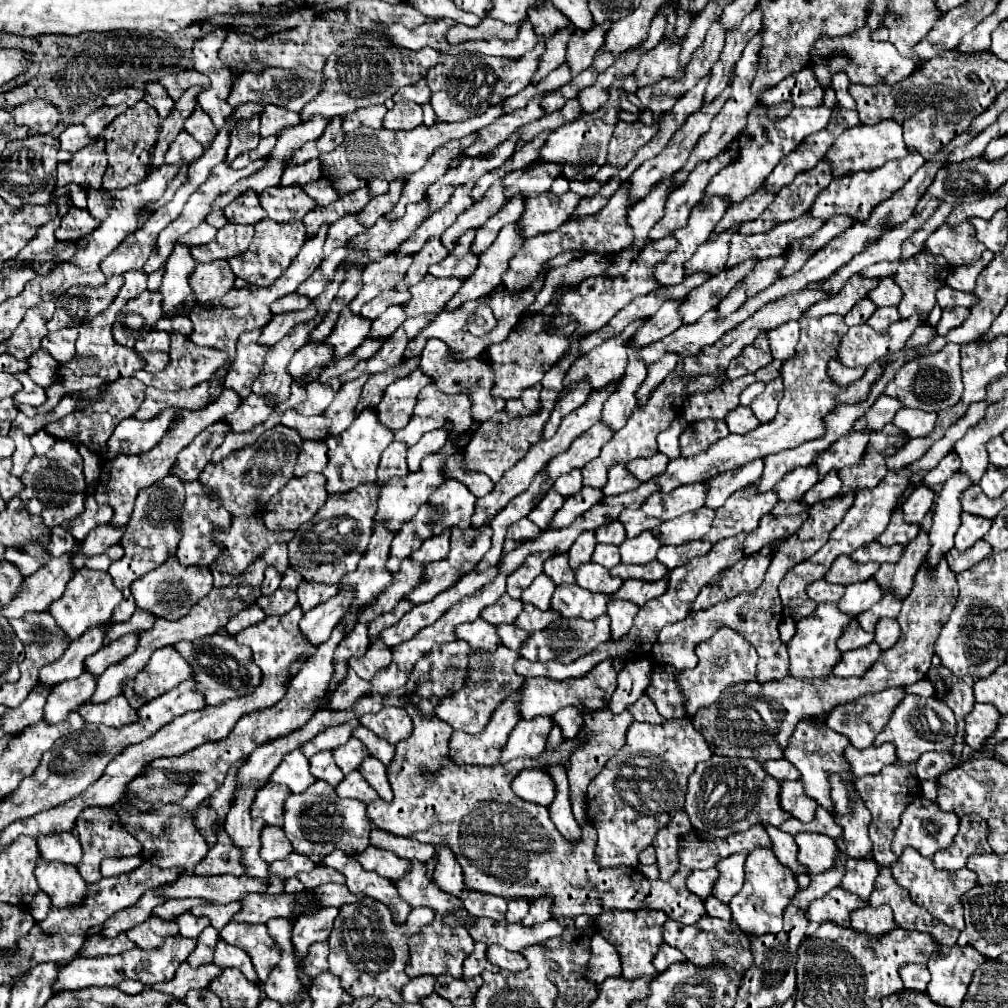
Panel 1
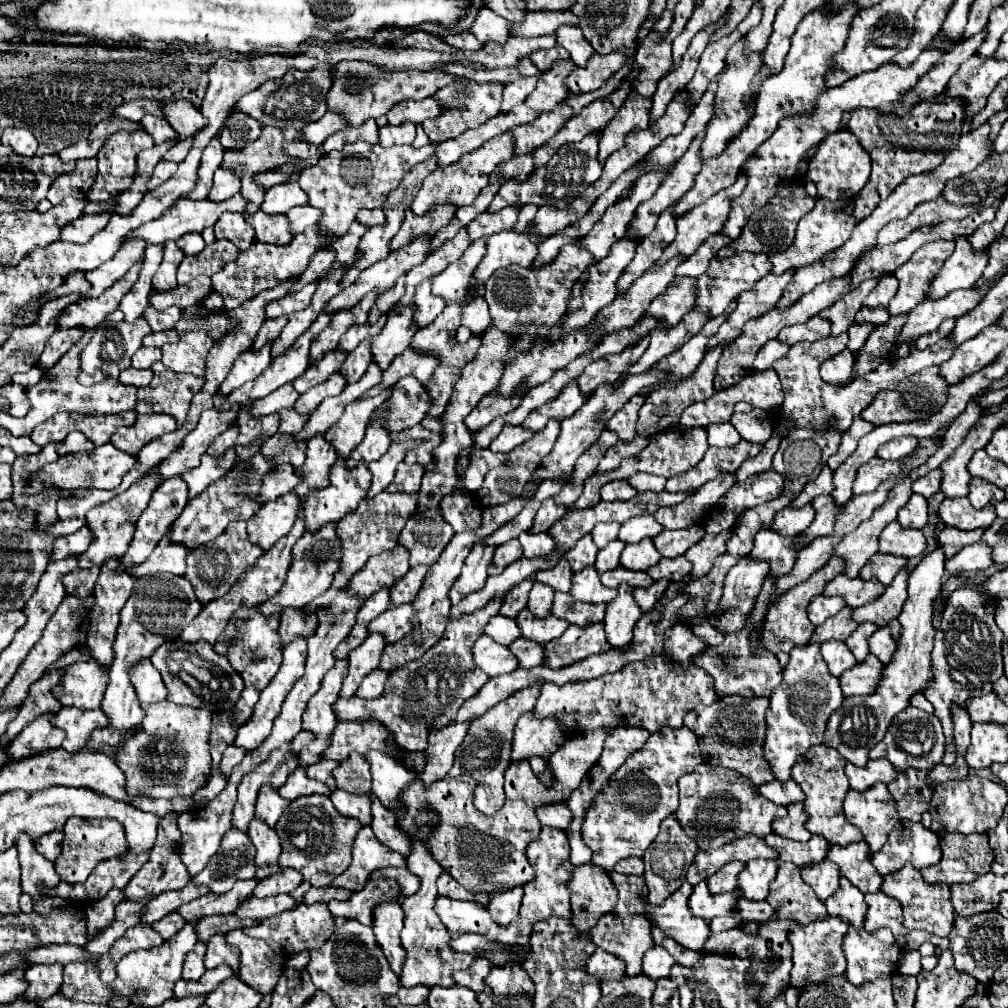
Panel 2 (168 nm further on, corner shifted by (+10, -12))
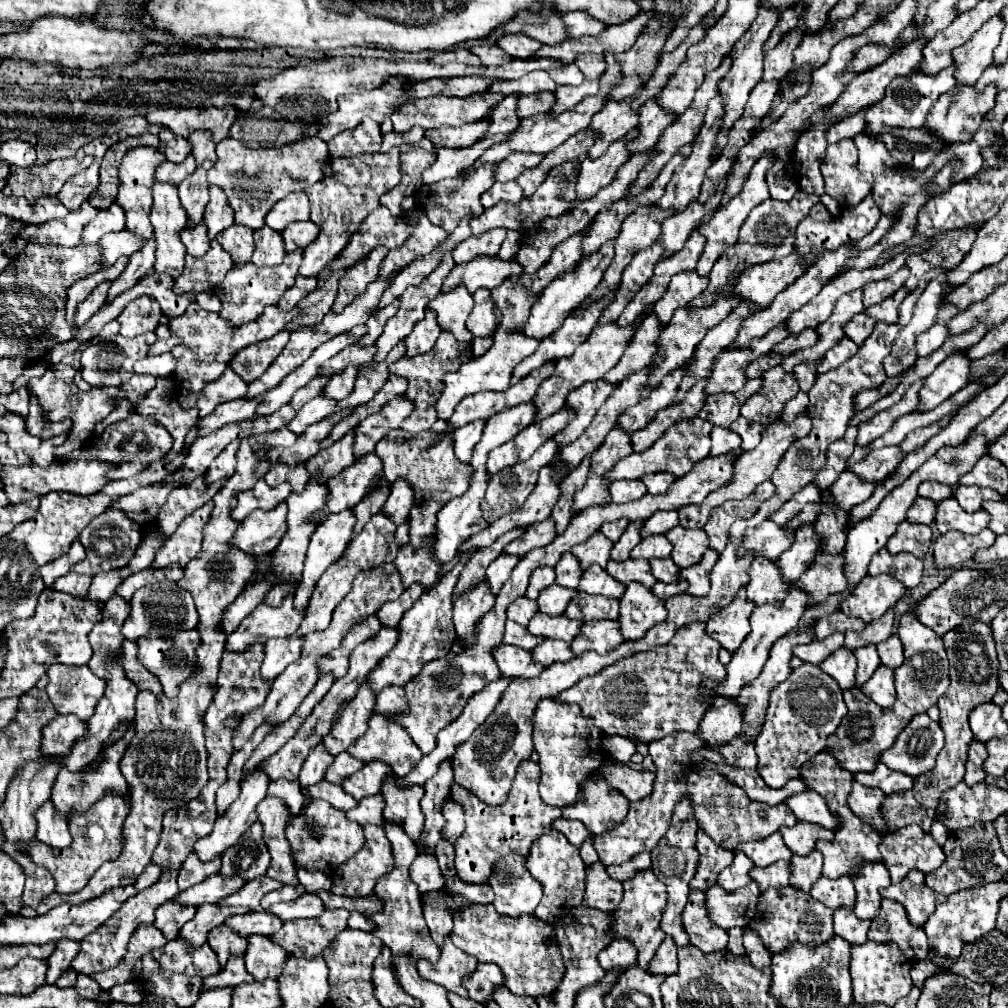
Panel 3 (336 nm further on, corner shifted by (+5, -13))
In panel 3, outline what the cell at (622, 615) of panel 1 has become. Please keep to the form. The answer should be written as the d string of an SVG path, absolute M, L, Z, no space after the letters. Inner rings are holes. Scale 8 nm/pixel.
M628 584L620 598L620 630L624 640L642 638L652 626L666 620L668 612L664 600L656 598L644 584Z

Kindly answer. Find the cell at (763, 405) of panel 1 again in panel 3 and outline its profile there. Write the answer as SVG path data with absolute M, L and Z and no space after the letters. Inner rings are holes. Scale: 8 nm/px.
M740 416L740 418L730 426L730 430L736 432L736 434L742 438L740 448L742 448L744 452L748 452L748 450L756 448L756 444L760 442L760 434L762 434L764 426L762 426L762 424L756 424L756 422L750 422L750 420L746 420L746 418Z

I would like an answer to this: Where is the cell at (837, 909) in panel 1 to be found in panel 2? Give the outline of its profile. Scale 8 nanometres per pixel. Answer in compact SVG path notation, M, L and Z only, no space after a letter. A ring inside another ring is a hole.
M827 915L825 919L813 921L805 927L797 925L789 933L789 941L793 945L793 969L791 969L791 985L803 987L803 983L811 981L825 981L831 975L843 975L845 973L845 955L841 949L843 937L849 929L849 923L845 923L841 917Z

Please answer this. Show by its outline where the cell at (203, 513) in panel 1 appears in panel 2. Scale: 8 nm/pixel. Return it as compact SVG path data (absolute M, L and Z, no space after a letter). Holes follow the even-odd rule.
M171 529L163 539L157 543L155 551L147 557L145 563L131 567L131 573L135 577L147 577L157 573L173 573L173 575L185 575L187 563L185 557L189 555L189 549L183 543L173 543L169 539Z

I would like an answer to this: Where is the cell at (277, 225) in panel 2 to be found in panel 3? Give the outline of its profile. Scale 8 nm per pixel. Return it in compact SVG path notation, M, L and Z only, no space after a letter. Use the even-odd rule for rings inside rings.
M264 226L254 232L254 256L252 264L256 266L278 266L286 252L284 252L284 240L280 240L280 232L272 232L272 228Z

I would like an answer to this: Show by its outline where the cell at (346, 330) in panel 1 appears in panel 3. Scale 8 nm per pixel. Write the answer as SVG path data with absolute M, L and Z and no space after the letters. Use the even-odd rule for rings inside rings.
M318 376L316 380L310 380L304 388L300 388L298 392L296 392L296 396L292 398L292 408L298 412L308 400L312 400L312 398L316 398L322 390L324 390L324 384L326 384L328 380L324 380L324 376Z

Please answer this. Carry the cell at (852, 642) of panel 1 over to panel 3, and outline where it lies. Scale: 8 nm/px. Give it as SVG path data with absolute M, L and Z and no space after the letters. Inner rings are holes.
M846 648L836 650L832 656L828 656L828 660L824 660L824 664L820 664L820 670L828 676L832 676L842 690L846 688L854 688L854 674L856 674L856 658L852 652L848 652Z

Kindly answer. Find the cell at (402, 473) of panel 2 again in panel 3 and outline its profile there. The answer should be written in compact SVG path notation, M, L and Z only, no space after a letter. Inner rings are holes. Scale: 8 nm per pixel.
M396 480L390 488L390 496L382 508L382 512L396 524L404 524L408 520L408 508L412 508L412 488L404 480Z

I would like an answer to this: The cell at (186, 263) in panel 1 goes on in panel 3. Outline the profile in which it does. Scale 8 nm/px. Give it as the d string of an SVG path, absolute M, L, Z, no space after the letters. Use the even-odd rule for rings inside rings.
M154 184L152 196L154 204L150 222L156 240L154 270L176 278L184 268L186 256L186 248L180 242L180 230L186 226L186 212L178 200L178 190L170 184Z

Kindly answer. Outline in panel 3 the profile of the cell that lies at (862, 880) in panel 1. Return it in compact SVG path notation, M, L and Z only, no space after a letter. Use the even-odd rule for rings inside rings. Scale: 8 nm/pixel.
M838 908L834 912L834 934L844 938L852 946L866 942L868 928L870 928L870 922L856 920L856 914L848 912L848 908Z

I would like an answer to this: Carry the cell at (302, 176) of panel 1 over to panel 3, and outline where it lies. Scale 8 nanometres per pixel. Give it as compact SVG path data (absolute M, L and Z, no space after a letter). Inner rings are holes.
M294 192L294 194L288 194L284 200L280 200L280 204L276 204L272 208L272 212L268 212L266 224L272 230L282 232L290 222L308 220L308 216L310 216L310 212L308 212L306 192Z

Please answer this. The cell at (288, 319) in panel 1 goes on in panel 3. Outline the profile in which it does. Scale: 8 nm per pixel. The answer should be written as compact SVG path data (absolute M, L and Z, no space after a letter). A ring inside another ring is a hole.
M226 368L224 374L212 384L208 384L202 392L180 390L178 402L180 402L180 408L184 410L198 408L198 414L202 418L202 416L208 416L208 412L212 412L218 404L244 398L246 390L248 390L248 384L242 382L242 378L236 376L236 372L232 372L232 368Z

